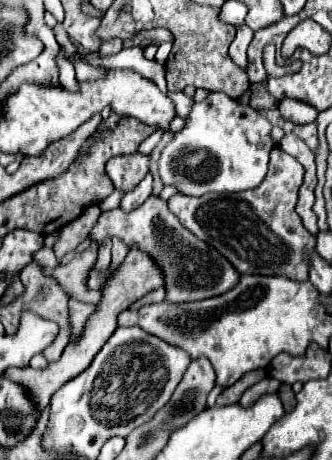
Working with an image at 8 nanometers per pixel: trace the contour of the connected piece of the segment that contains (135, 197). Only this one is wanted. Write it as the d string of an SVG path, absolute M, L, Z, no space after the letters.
M146 175L146 177L142 179L142 183L140 183L134 191L124 193L124 197L122 197L122 201L120 201L120 207L122 207L124 211L132 211L132 207L140 207L140 205L150 197L150 191L152 191L152 177Z

